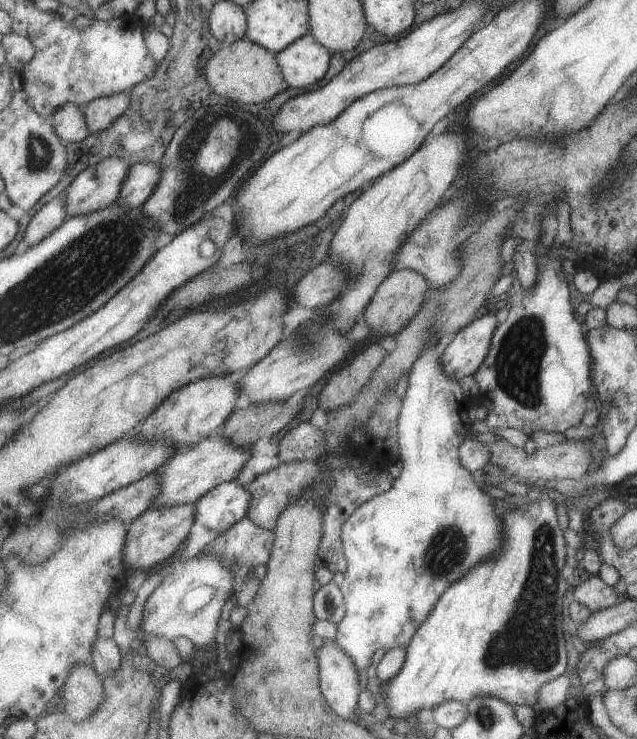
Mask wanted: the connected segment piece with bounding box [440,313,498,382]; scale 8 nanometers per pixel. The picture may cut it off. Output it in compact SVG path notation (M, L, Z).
M493 313L479 314L477 320L457 331L440 358L445 374L455 382L475 374L488 356L497 324Z

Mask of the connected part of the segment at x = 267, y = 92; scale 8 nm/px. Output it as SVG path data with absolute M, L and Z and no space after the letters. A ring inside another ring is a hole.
M248 36L233 44L224 44L209 61L208 79L217 94L247 106L271 100L283 90L283 82L287 81L278 63L277 53L253 42Z

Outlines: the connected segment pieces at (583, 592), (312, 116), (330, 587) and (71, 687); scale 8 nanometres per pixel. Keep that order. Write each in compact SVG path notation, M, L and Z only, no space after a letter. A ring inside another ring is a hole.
M597 575L587 576L583 582L575 582L573 597L593 613L620 602L620 594L613 586L605 585Z
M481 2L463 3L457 10L439 15L432 21L424 22L419 28L411 31L406 37L393 42L381 43L371 47L351 60L345 68L326 85L299 94L297 98L288 100L275 116L275 128L279 134L287 134L291 130L301 135L312 131L315 127L331 124L339 118L356 100L387 87L416 85L429 78L445 64L471 34L471 26L479 20L486 22L493 18L489 8Z
M332 582L323 585L316 592L314 611L318 619L339 624L347 614L346 600L342 588Z
M77 663L69 671L60 699L73 721L87 720L104 703L106 688L99 675L93 664Z

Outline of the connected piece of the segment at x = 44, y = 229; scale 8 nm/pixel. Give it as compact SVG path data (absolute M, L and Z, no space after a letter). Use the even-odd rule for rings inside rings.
M66 196L56 198L47 203L33 217L32 222L28 224L27 230L25 230L24 238L27 246L32 247L42 243L58 228L61 228L67 219Z

